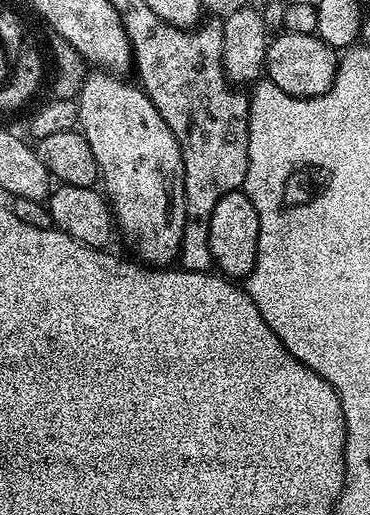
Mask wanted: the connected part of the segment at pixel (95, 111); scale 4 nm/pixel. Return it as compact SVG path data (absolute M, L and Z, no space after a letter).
M94 69L87 74L83 83L82 91L76 98L78 104L78 127L83 135L86 136L88 145L92 145L92 157L96 157L96 165L100 176L100 187L104 192L105 198L110 204L111 212L114 216L114 222L117 230L122 231L124 238L130 242L130 247L135 251L137 258L143 264L153 265L155 268L162 269L179 258L182 250L182 238L184 237L184 225L186 224L186 194L184 193L184 161L180 153L180 145L176 141L176 137L172 133L172 129L168 129L168 125L164 121L164 117L160 117L160 109L147 97L141 86L135 85L133 82L125 83L125 78L119 77L111 72L101 69Z

